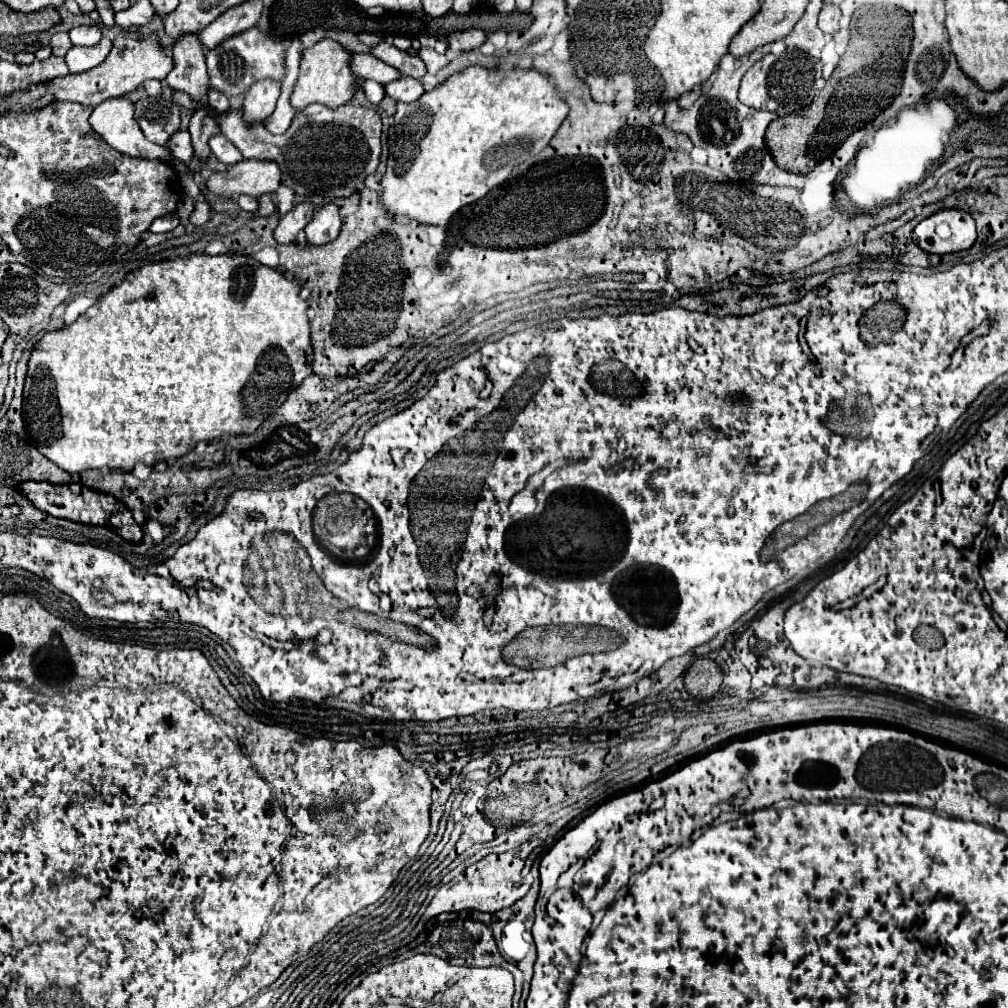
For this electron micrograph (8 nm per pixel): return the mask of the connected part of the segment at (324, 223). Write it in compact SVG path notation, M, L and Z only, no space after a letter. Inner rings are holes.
M326 204L314 212L314 218L304 228L306 242L310 246L324 246L336 240L342 226L342 218L338 214L338 206Z

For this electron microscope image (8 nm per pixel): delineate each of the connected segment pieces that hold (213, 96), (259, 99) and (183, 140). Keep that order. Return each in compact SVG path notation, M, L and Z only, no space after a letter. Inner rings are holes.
M210 90L210 106L212 106L218 114L224 114L224 112L230 108L228 98L226 98L224 94L218 94L216 90Z
M256 82L248 90L242 104L242 118L248 126L264 124L264 120L274 112L280 94L280 82Z
M186 130L174 134L174 138L170 138L170 142L166 146L172 150L172 154L174 154L176 160L182 160L182 162L188 164L194 158L192 140L190 140L190 134Z

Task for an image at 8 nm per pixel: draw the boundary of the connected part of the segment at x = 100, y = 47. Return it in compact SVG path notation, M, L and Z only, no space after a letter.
M102 38L96 46L72 46L66 54L66 64L70 68L70 72L86 72L92 70L94 66L102 64L104 58L110 54L112 50L112 40L110 38Z

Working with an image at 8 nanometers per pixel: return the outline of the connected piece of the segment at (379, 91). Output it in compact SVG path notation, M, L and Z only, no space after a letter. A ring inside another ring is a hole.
M366 80L366 82L362 84L362 90L364 90L364 94L368 96L368 100L370 100L374 106L378 106L378 104L382 102L382 98L386 96L384 86L378 84L378 82L370 82L370 80Z

